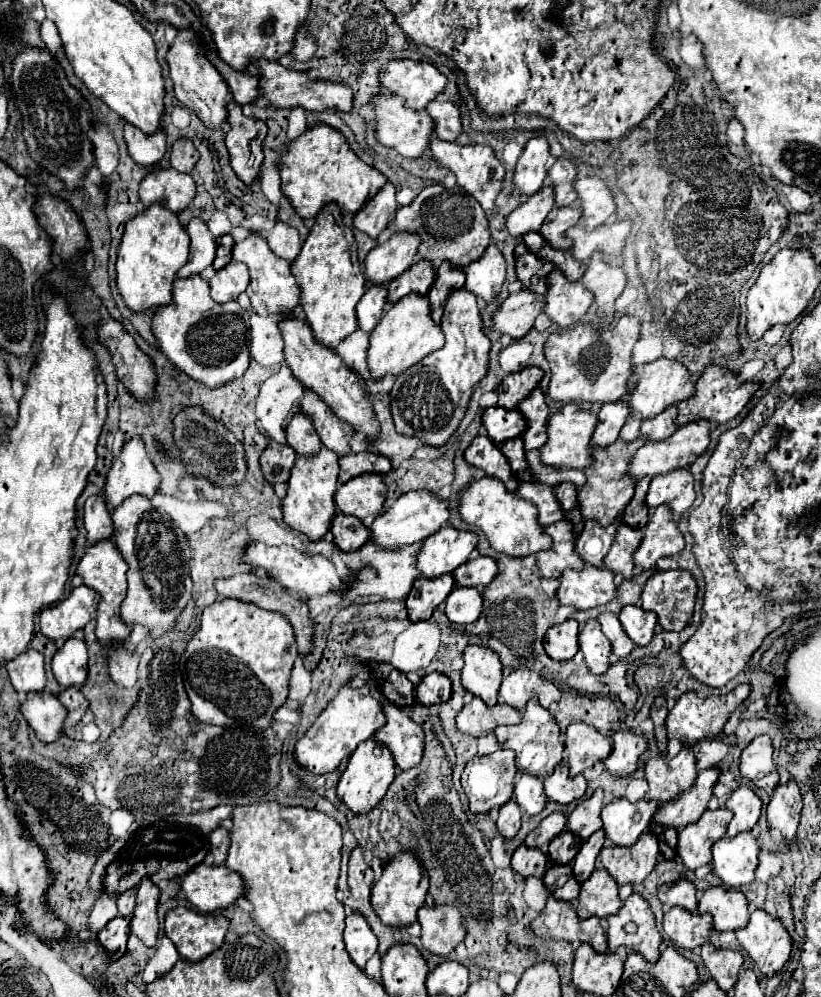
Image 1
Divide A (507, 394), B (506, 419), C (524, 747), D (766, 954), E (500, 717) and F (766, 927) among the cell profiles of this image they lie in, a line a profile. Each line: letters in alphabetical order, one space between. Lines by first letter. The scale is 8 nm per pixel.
A
B
C
D F
E

